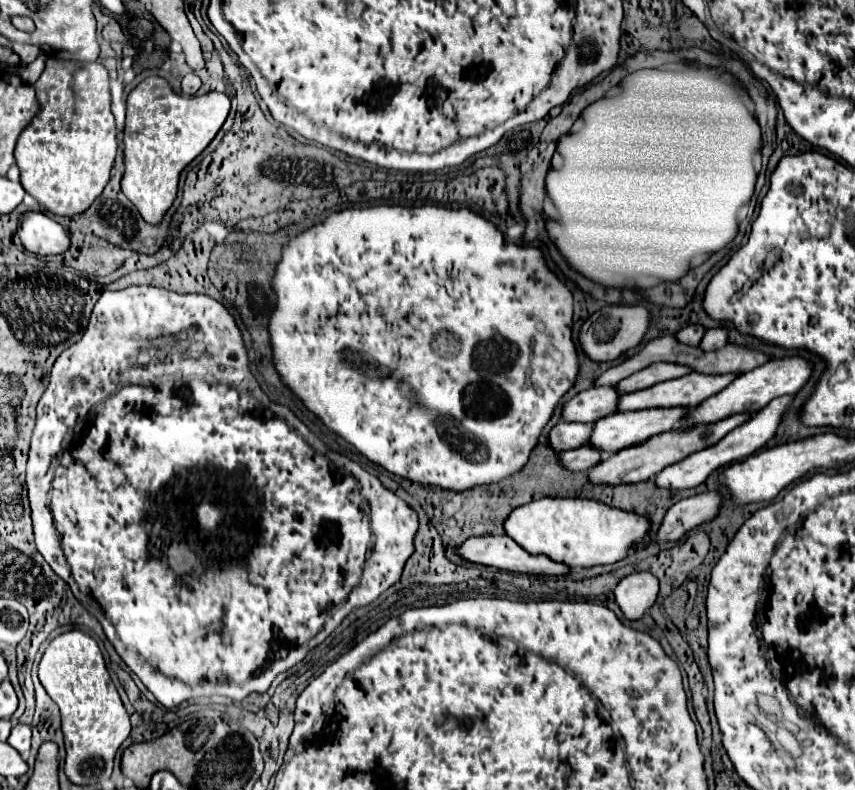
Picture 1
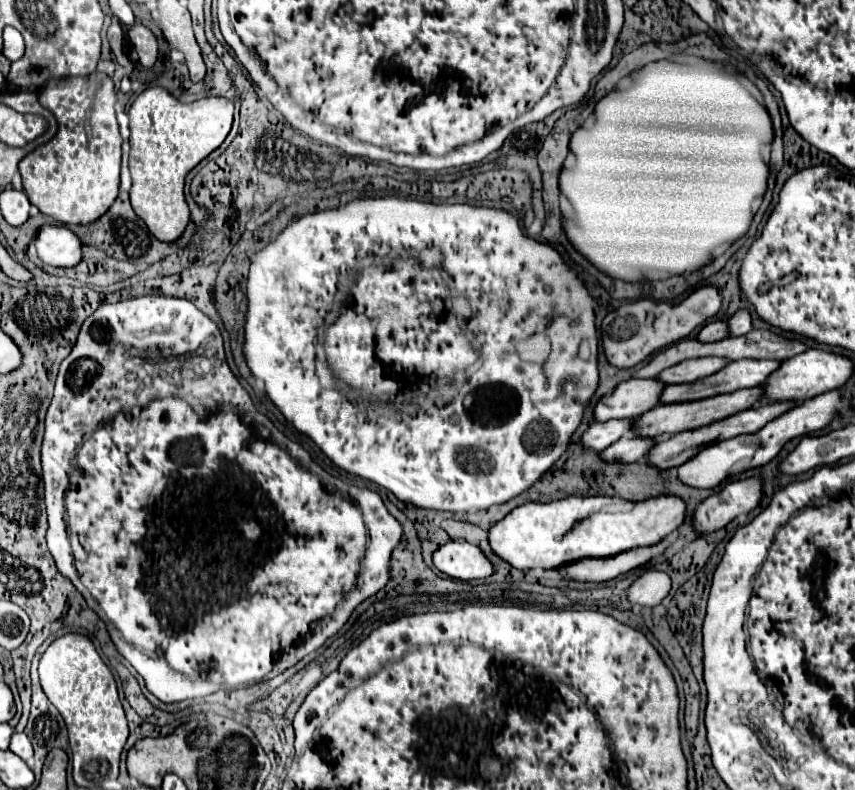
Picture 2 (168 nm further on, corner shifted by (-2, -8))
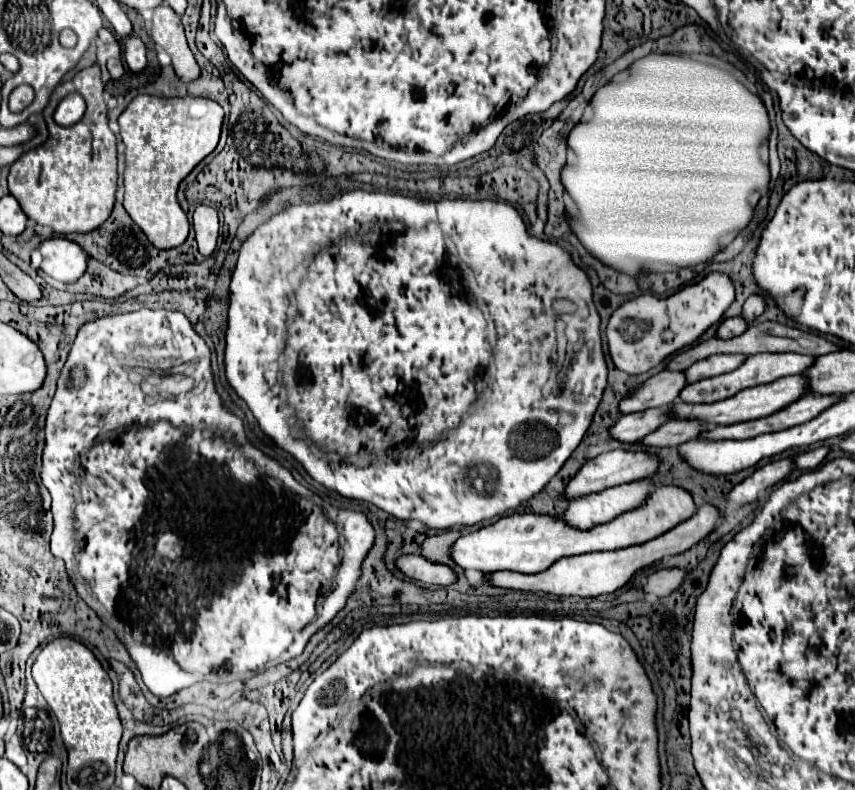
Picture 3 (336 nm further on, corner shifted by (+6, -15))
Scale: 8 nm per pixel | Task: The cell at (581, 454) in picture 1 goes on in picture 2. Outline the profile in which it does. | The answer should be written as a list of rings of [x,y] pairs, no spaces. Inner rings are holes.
[[[622,437],[618,439],[614,445],[610,445],[608,449],[604,449],[600,453],[600,457],[604,461],[622,461],[622,463],[634,463],[634,461],[644,461],[644,457],[648,457],[652,445],[656,445],[656,439],[652,437]]]

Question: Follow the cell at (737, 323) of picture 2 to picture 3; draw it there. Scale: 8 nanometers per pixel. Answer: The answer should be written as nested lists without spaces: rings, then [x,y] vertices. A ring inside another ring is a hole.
[[[750,296],[746,302],[744,302],[744,306],[742,306],[742,318],[750,324],[756,316],[760,316],[764,312],[764,300],[760,298],[760,296]]]

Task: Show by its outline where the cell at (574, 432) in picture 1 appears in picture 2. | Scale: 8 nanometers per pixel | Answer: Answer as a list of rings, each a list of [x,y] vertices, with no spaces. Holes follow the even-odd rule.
[[[610,419],[606,423],[594,423],[588,427],[588,431],[582,435],[582,443],[590,449],[602,451],[610,447],[614,441],[618,441],[622,435],[630,433],[636,419]]]

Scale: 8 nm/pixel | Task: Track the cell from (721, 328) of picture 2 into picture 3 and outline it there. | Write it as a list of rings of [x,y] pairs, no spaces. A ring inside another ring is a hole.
[[[736,316],[736,318],[726,318],[726,320],[716,328],[716,338],[722,338],[722,340],[734,338],[734,336],[738,336],[742,330],[746,330],[746,328],[748,328],[748,324],[746,324],[740,316]]]

